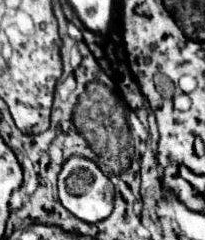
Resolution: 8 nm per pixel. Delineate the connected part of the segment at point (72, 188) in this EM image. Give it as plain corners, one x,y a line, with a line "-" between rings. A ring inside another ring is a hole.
70,157
60,175
58,175
58,195
60,203
80,221
98,223
112,213
114,203
114,185
112,181
98,169
98,165
86,157

